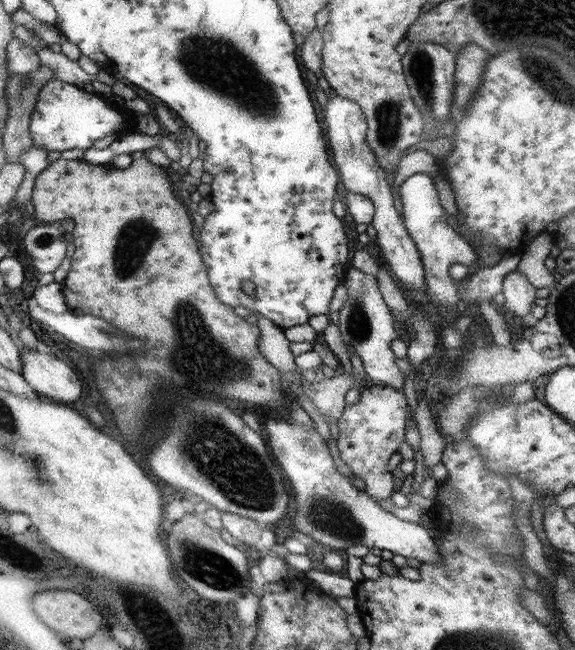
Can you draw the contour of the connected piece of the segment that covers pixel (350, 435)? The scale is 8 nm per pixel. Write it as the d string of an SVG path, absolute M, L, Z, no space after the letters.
M391 387L360 388L359 397L354 404L345 404L336 426L339 437L336 446L341 460L355 477L361 478L365 484L365 493L375 502L390 498L393 493L393 479L387 470L387 462L399 443L405 437L405 412L407 405L401 390Z

